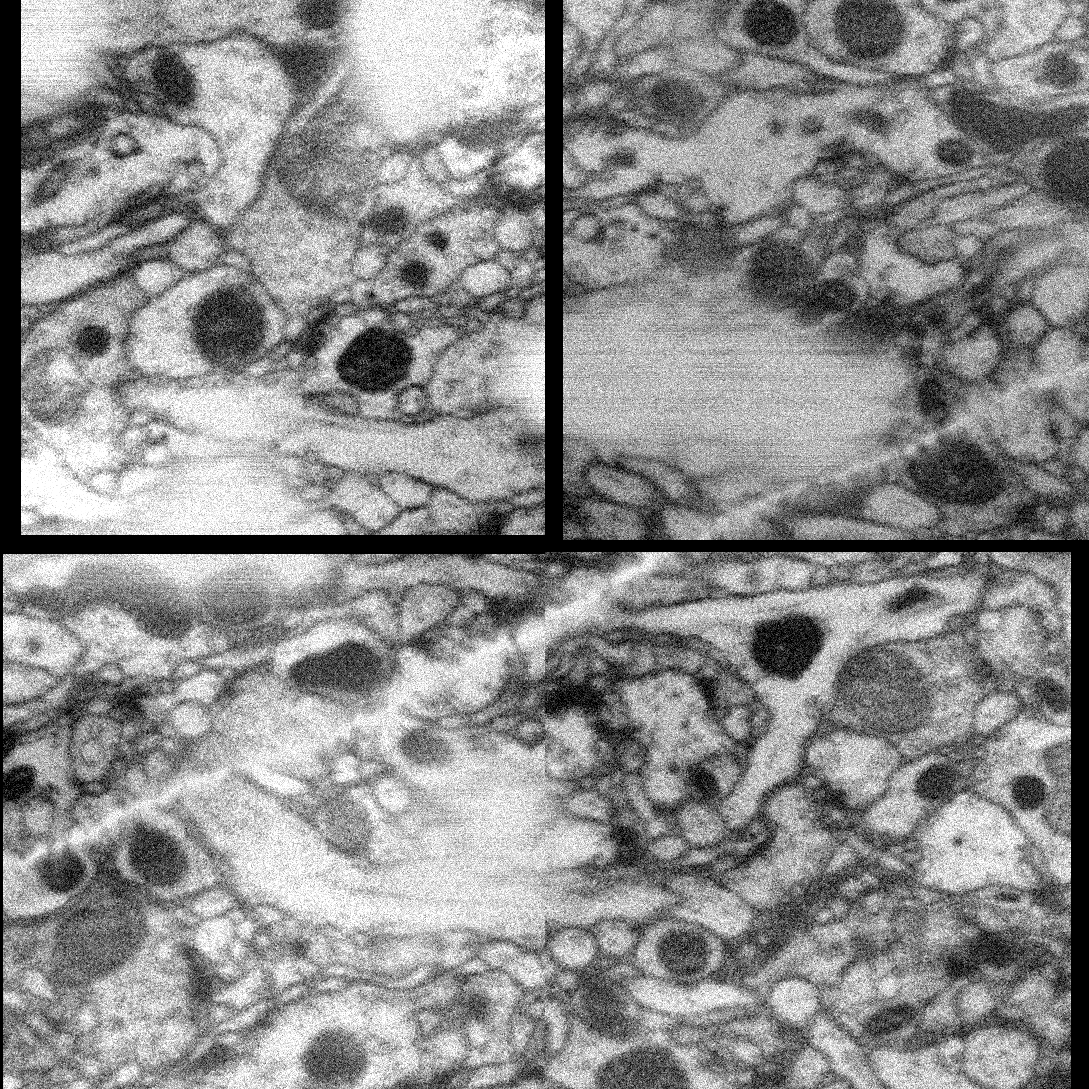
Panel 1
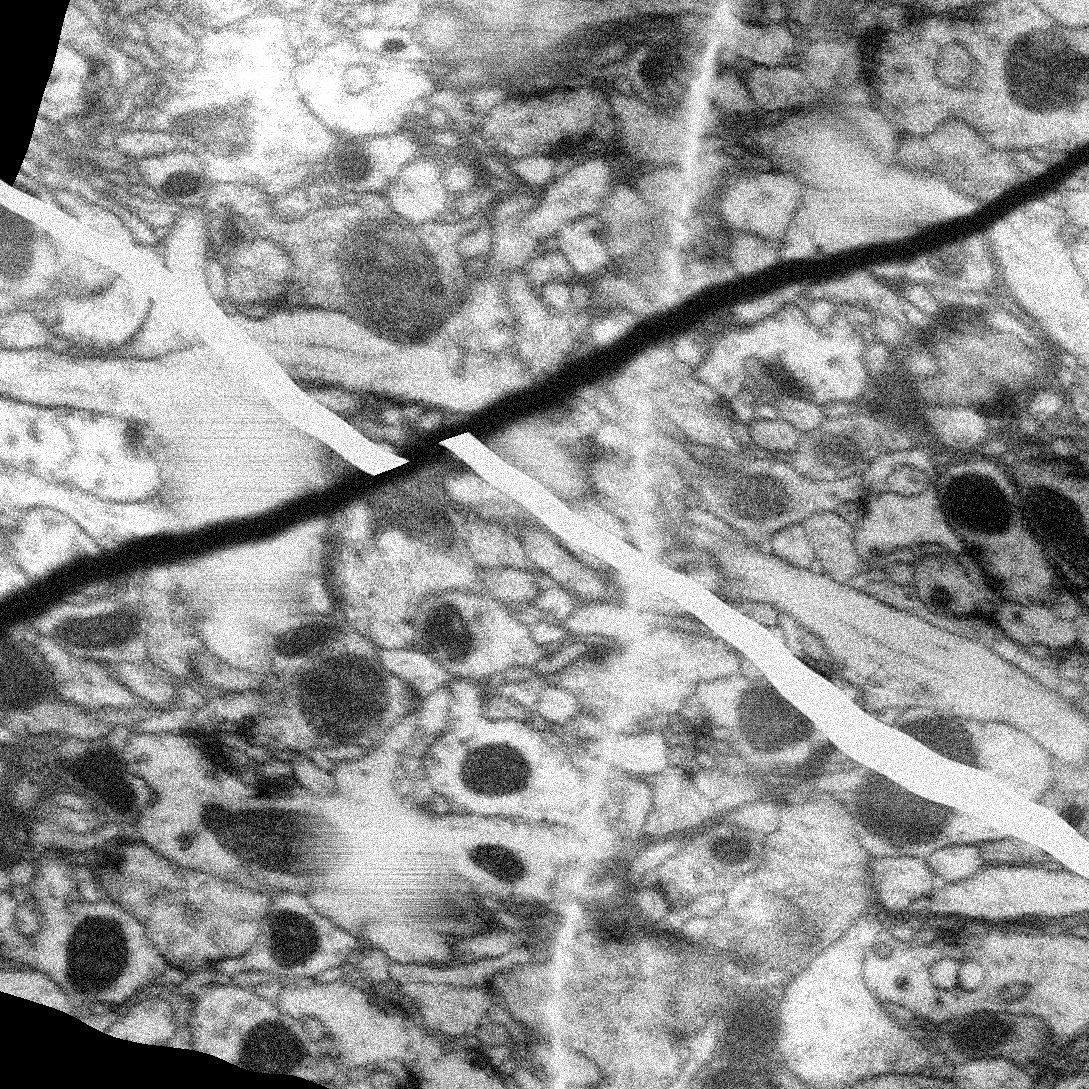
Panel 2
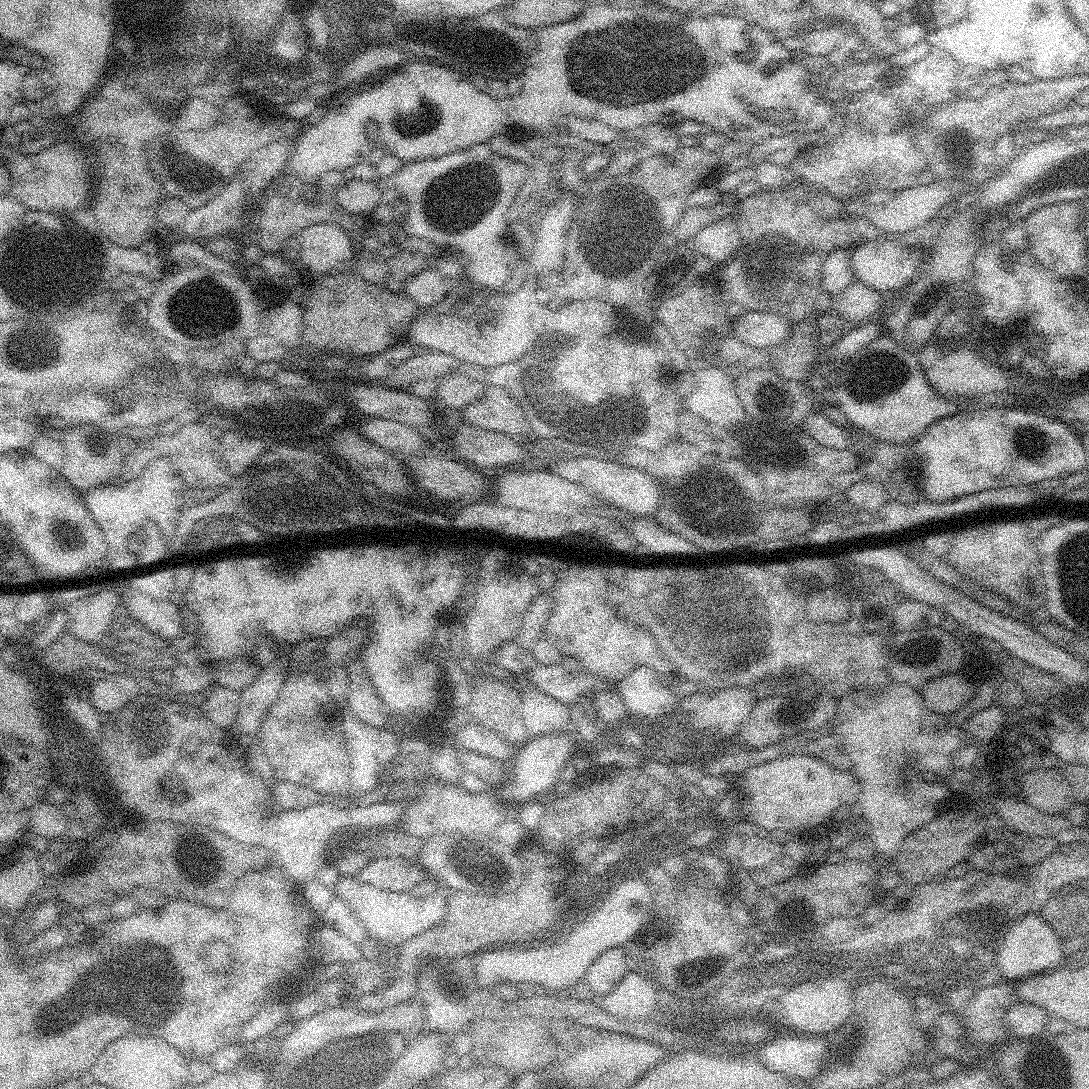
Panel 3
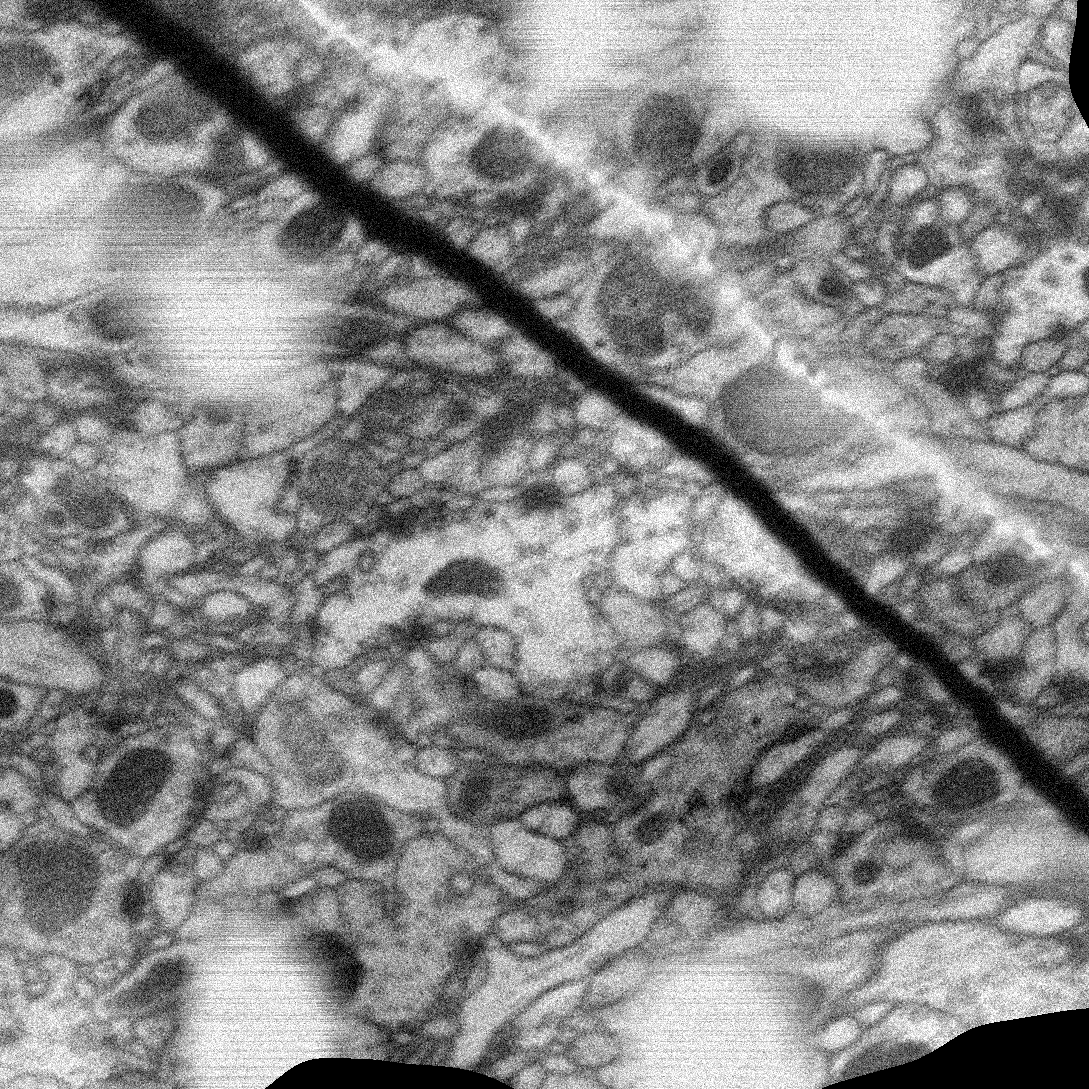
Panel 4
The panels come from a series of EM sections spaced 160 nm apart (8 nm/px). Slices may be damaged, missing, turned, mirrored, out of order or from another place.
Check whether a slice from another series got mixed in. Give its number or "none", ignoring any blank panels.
none

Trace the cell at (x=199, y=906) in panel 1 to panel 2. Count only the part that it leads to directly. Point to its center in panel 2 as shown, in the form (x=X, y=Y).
(x=1084, y=207)

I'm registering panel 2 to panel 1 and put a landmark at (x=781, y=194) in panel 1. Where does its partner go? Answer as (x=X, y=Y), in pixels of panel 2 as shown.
(x=328, y=772)

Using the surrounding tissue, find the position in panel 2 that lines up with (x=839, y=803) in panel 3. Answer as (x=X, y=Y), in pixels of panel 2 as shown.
(x=311, y=67)

